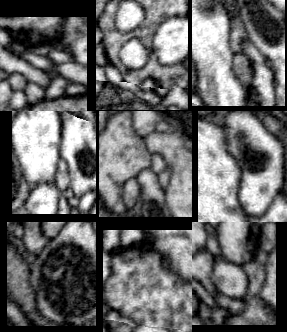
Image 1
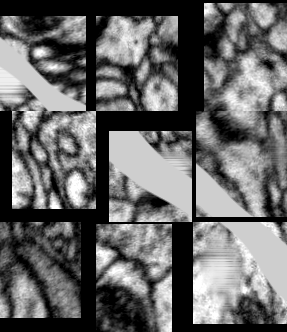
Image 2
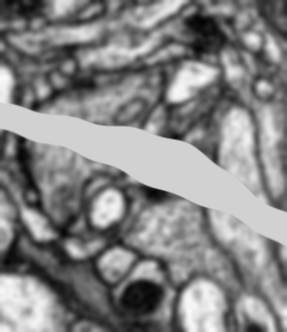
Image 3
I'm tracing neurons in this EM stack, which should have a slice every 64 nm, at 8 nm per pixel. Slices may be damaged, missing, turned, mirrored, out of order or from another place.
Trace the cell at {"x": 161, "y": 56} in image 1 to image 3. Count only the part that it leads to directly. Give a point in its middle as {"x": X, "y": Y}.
{"x": 106, "y": 212}

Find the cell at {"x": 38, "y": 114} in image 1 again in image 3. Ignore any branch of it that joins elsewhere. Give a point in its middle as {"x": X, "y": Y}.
{"x": 202, "y": 316}

